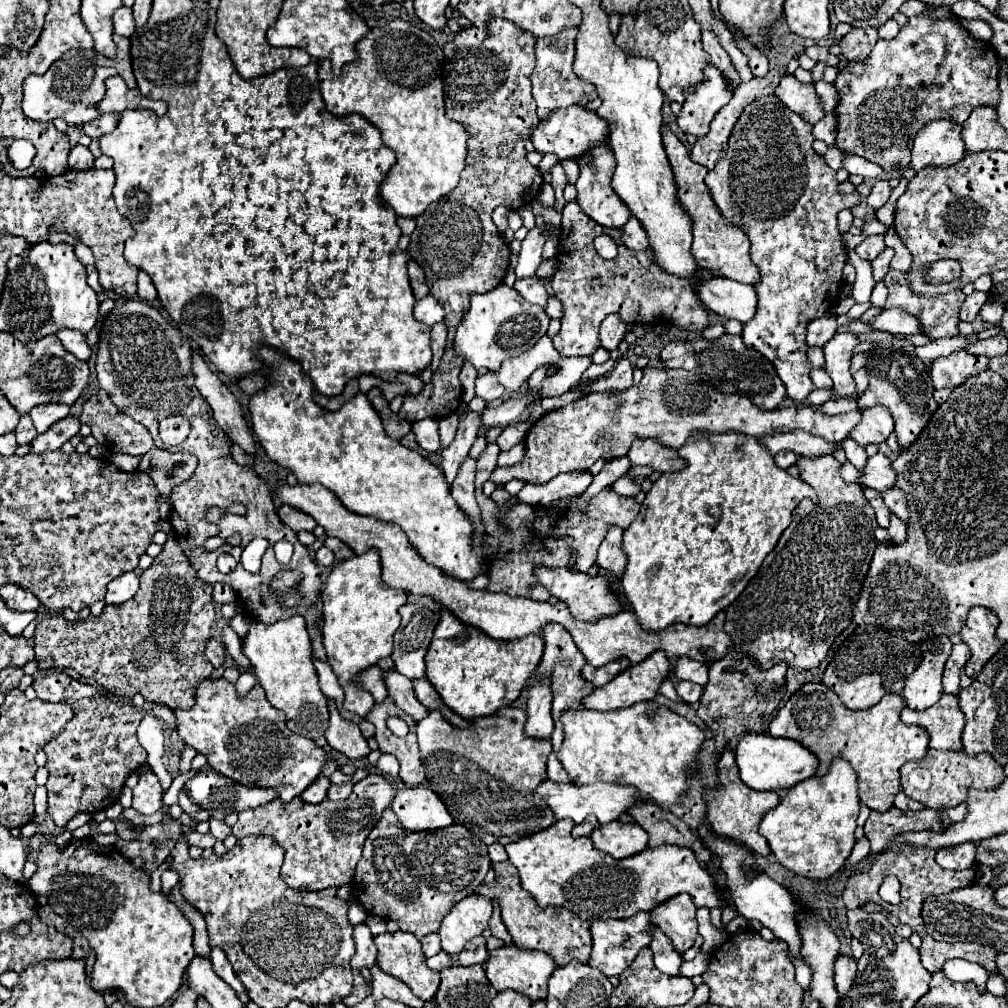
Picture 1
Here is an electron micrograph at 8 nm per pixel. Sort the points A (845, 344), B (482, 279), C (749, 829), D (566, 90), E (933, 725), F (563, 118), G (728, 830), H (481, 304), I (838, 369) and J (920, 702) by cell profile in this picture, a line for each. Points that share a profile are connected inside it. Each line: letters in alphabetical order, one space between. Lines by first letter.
A I
B
C G
D
E
F
H
J

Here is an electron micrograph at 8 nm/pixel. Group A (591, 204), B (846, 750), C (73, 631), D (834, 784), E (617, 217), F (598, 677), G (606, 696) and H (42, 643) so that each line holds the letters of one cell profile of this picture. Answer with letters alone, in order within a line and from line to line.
A E
B
C H
D
F
G

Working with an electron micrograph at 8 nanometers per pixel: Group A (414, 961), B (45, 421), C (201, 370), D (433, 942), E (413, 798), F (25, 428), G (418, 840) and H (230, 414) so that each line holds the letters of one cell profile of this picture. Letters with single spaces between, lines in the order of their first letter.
A
B
C H
D
E
F
G

